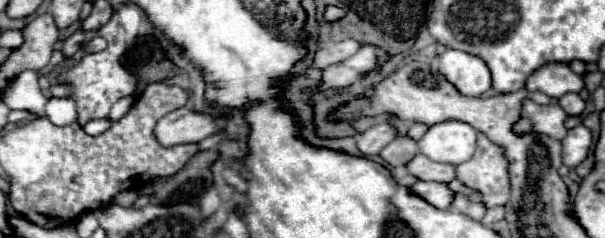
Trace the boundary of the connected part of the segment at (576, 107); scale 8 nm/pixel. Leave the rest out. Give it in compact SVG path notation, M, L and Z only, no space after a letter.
M564 94L558 104L570 114L570 116L582 116L584 114L584 108L586 108L586 102L578 96L578 94Z

